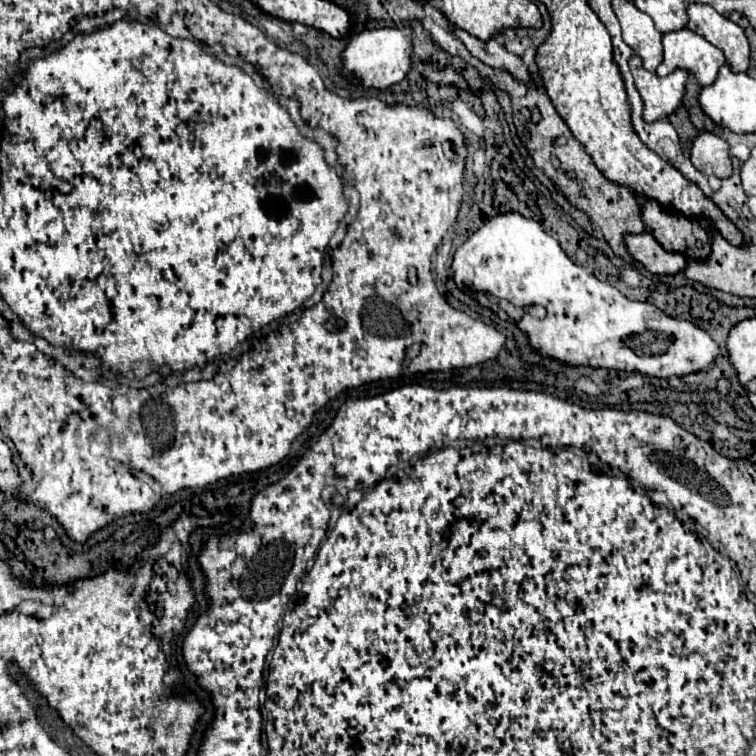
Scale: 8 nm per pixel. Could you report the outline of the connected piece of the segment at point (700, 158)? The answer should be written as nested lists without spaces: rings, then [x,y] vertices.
[[[703,131],[693,141],[691,161],[693,161],[695,169],[707,177],[715,175],[719,179],[725,179],[725,177],[731,177],[731,173],[733,173],[727,141],[709,131]]]

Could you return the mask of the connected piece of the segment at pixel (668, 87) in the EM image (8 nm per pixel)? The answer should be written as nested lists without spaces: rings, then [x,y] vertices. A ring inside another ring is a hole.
[[[633,55],[629,65],[645,105],[643,119],[647,123],[653,123],[671,115],[681,105],[685,83],[687,83],[687,71],[677,69],[667,77],[659,77],[657,73],[651,73],[643,67],[643,61],[639,55]]]

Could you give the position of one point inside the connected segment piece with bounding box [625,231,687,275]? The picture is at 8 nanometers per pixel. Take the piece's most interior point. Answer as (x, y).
(643, 247)

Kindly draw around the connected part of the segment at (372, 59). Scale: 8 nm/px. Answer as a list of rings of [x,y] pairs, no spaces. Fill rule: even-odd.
[[[383,27],[373,31],[361,31],[351,37],[347,49],[343,51],[343,69],[345,73],[355,73],[365,87],[387,89],[393,83],[399,83],[411,69],[413,53],[413,29],[411,27]]]

